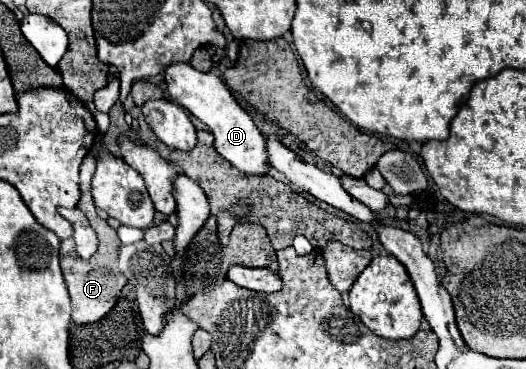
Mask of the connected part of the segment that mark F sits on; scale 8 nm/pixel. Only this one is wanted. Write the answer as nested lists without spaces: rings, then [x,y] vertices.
[[[89,153],[81,163],[81,199],[79,199],[77,207],[85,211],[90,225],[95,229],[99,237],[99,249],[89,261],[83,261],[83,259],[79,259],[79,255],[75,251],[75,243],[61,243],[61,269],[63,269],[63,277],[65,277],[65,283],[67,283],[67,289],[71,295],[71,303],[73,303],[73,321],[79,325],[99,321],[117,303],[119,293],[127,281],[125,275],[119,271],[119,263],[117,263],[117,251],[121,247],[121,241],[119,241],[115,229],[106,220],[99,217],[95,211],[95,203],[91,197],[93,173],[95,173],[95,157]]]

